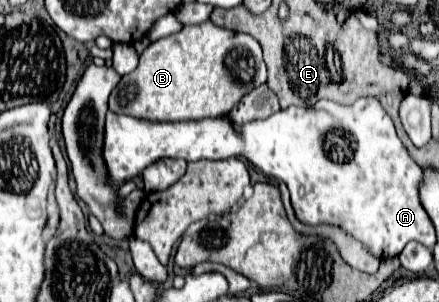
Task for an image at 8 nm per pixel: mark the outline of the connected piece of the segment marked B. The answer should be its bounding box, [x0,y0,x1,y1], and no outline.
[108,22,266,122]

